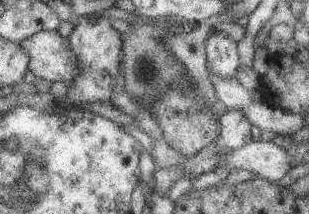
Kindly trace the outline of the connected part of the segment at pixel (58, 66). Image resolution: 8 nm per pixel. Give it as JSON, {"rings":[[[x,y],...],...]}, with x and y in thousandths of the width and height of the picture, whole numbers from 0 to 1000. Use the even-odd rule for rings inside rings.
{"rings":[[[133,140],[58,206],[91,248],[91,327],[113,360],[162,388],[204,379],[223,393],[259,336],[252,276],[220,215],[220,182],[184,140]]]}

